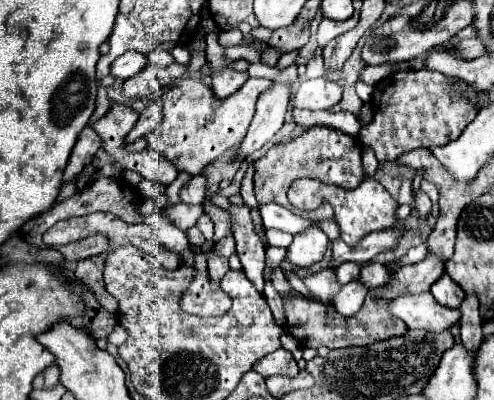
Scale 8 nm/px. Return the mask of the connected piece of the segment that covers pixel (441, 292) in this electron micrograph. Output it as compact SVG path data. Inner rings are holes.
M442 275L432 287L430 287L430 293L434 295L434 299L444 305L444 307L450 307L450 309L456 309L462 299L464 299L464 291L452 283L452 279L448 279L448 275Z

